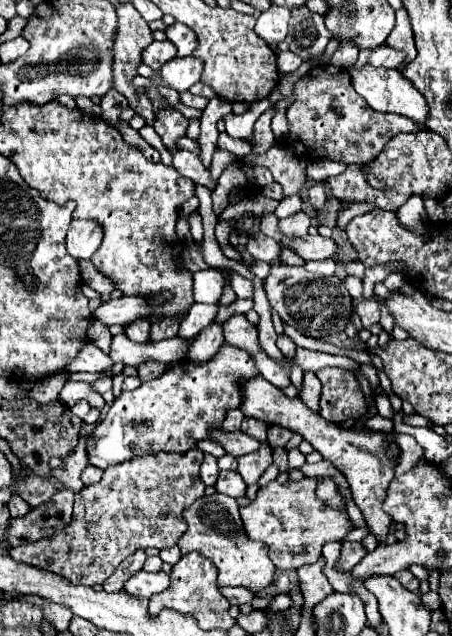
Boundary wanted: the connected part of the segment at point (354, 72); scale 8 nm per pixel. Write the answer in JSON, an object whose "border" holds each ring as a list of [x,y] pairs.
{"border":[[[348,66],[346,68],[350,78],[352,78],[352,86],[354,90],[366,100],[366,104],[376,110],[376,112],[394,112],[394,114],[402,114],[412,118],[414,122],[426,122],[426,114],[428,114],[428,106],[426,100],[422,98],[422,94],[418,94],[418,90],[414,90],[414,86],[408,82],[408,78],[402,76],[400,70],[392,68],[374,68],[374,66]]]}

